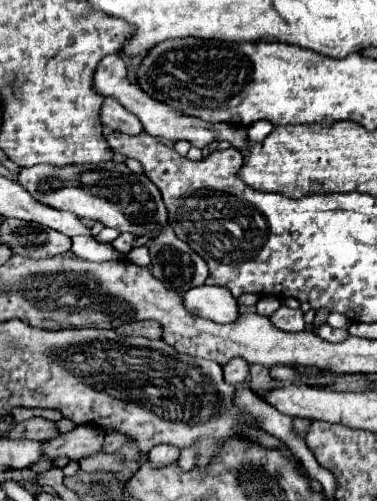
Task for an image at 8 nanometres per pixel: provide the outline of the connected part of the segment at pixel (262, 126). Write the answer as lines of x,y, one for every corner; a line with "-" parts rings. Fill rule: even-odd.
256,121
254,125
248,127
248,137
250,137
252,143
264,141
264,139
270,135
272,129
274,129
274,125
272,125
270,121

